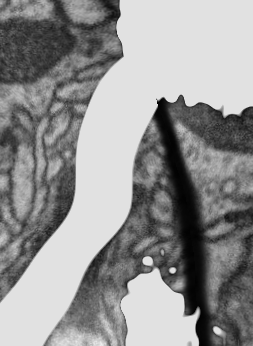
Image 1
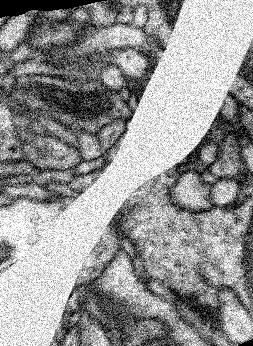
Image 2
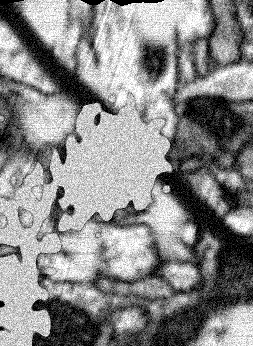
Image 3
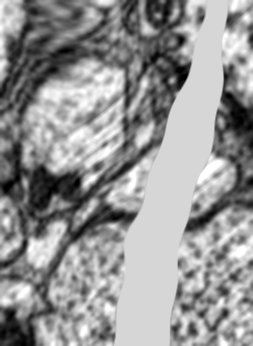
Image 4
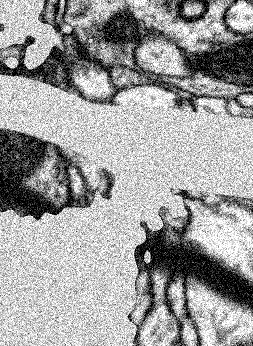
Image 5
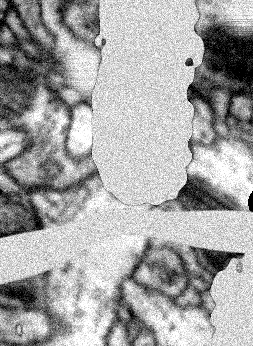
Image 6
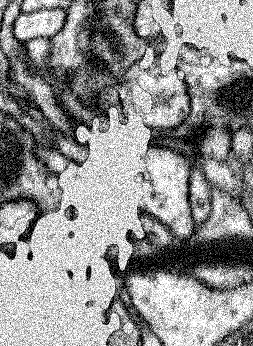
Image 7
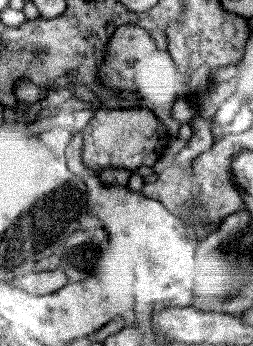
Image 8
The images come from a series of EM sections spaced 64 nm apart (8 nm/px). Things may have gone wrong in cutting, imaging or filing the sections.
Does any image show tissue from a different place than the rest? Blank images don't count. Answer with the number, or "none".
4

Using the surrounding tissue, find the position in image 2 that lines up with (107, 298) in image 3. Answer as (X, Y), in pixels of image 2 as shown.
(252, 106)

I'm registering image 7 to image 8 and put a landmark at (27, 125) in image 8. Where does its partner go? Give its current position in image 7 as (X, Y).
(247, 183)

